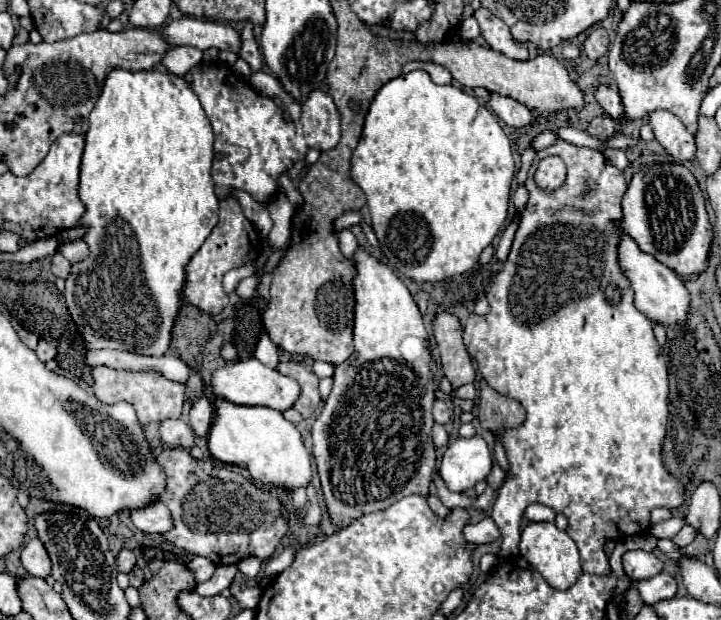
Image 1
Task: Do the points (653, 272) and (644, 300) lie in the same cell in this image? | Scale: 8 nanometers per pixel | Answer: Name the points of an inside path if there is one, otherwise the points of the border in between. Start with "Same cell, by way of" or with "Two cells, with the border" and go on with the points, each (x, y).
Same cell, by way of (652, 286)

